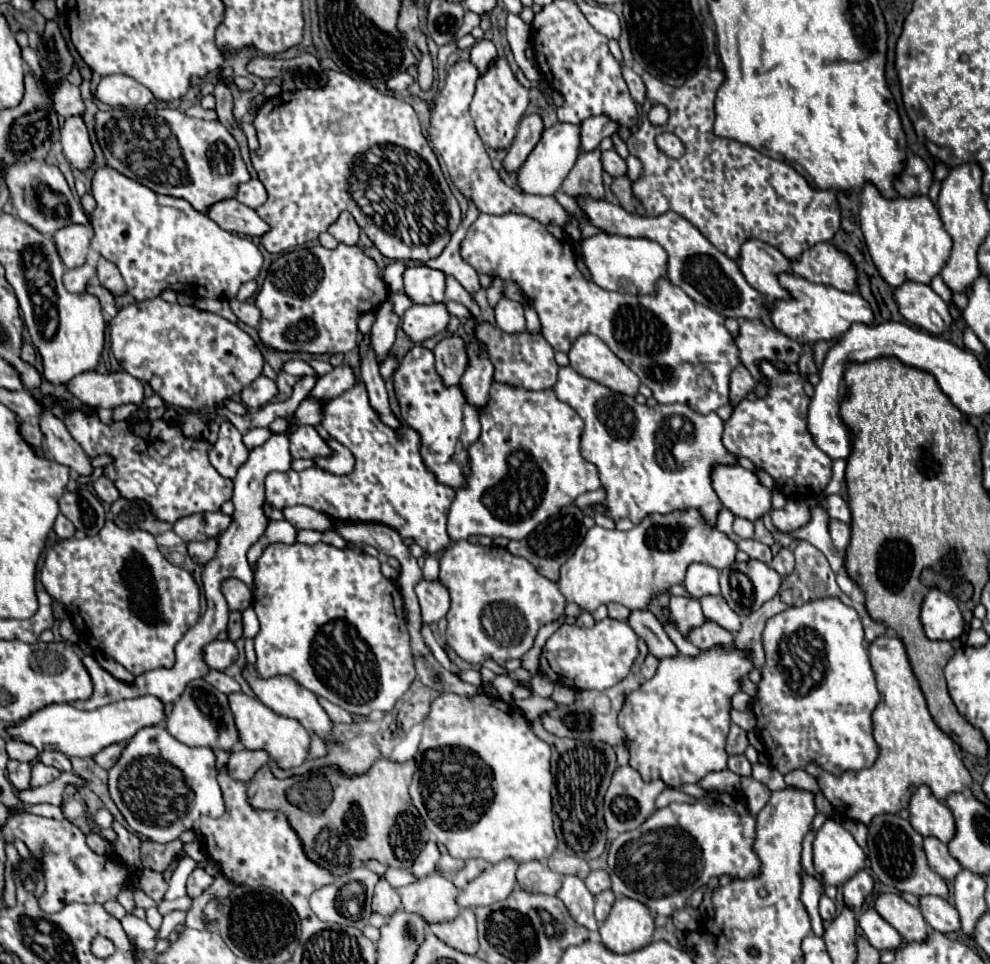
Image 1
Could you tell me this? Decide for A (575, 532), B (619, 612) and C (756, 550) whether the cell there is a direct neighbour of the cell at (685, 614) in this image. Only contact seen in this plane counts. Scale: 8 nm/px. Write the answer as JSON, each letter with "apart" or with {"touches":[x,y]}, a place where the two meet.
{"A":"apart","B":"apart","C":"apart"}

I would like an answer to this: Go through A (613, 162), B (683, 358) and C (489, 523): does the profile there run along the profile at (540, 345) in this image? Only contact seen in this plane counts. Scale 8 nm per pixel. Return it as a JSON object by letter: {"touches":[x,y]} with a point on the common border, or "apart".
{"A":"apart","B":{"touches":[547,342]},"C":{"touches":[521,387]}}

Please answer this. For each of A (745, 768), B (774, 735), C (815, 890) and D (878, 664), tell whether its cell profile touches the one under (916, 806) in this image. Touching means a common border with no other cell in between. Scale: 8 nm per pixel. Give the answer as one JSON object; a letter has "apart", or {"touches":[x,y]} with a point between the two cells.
{"A":"apart","B":"apart","C":"apart","D":{"touches":[929,790]}}

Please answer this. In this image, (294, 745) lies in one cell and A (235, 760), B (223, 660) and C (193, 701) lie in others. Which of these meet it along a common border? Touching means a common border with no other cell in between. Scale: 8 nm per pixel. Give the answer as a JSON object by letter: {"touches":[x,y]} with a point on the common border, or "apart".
{"A":{"touches":[257,750]},"B":"apart","C":{"touches":[234,721]}}

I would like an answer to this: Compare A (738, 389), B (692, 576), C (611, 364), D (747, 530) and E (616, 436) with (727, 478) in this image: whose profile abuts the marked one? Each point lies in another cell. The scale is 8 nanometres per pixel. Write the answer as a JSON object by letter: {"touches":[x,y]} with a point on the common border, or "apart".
{"A":"apart","B":"apart","C":"apart","D":{"touches":[744,518]},"E":{"touches":[711,481]}}

